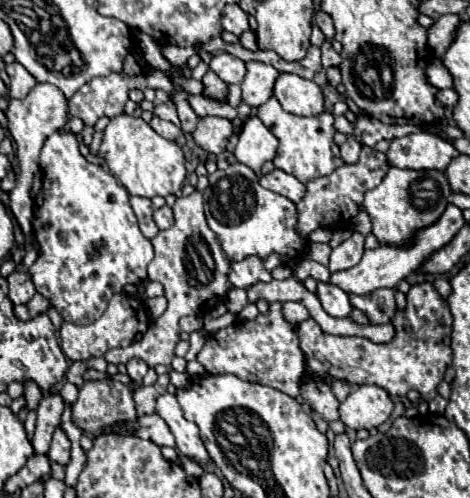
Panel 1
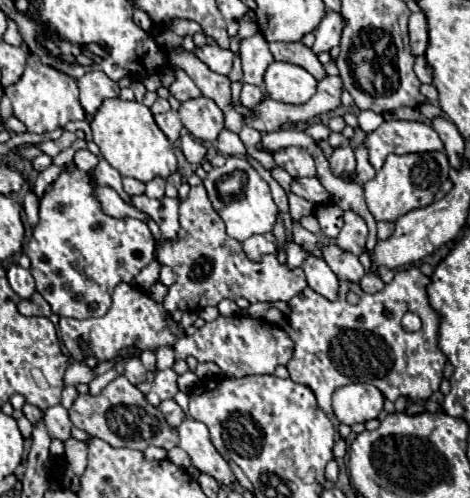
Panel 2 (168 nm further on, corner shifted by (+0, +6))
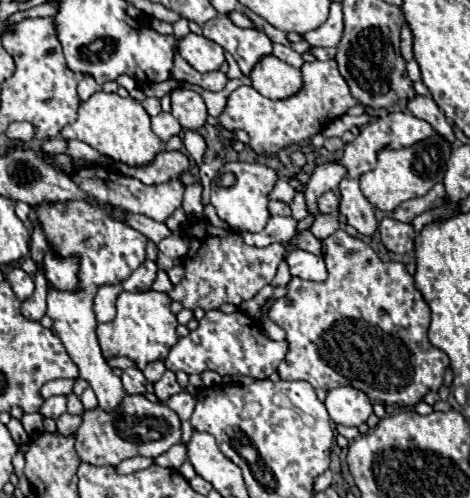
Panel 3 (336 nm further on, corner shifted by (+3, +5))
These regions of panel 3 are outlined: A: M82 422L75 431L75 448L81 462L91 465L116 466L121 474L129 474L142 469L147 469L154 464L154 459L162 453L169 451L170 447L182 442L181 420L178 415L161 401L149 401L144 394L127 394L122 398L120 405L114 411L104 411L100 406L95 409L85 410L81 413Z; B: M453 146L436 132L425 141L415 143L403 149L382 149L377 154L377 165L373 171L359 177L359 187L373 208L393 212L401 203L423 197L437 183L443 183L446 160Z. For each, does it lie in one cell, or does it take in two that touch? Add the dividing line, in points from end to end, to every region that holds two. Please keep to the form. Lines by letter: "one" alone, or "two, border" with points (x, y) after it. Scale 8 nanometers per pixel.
A: two, border (153, 459), (149, 456), (136, 454), (121, 461), (117, 466)
B: one

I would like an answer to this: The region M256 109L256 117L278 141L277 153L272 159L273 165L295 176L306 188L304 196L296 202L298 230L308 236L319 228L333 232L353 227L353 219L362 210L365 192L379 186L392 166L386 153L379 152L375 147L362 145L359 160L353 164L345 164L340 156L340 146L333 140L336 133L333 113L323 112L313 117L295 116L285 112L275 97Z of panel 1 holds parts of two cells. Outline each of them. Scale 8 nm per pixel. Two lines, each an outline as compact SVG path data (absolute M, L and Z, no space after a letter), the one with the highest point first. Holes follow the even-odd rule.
M275 97L256 109L258 111L256 117L278 141L277 153L272 159L275 168L292 174L302 183L307 183L312 178L327 176L345 164L340 156L340 146L333 140L336 133L333 113L323 112L313 117L295 116L285 112Z
M362 145L361 155L357 162L343 164L327 176L312 178L304 183L306 188L304 196L296 202L298 230L308 236L313 230L319 228L333 232L353 227L353 219L362 210L365 192L379 186L391 166L386 153L379 152L375 147Z

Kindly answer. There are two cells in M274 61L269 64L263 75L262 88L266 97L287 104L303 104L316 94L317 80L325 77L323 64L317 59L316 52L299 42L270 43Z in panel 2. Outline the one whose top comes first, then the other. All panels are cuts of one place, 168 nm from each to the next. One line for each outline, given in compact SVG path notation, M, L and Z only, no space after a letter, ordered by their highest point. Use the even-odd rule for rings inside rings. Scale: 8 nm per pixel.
M273 42L270 43L274 61L289 62L305 68L317 80L325 77L323 64L317 59L316 52L299 42Z
M273 61L263 75L266 97L287 104L303 104L316 94L317 79L305 68L289 62Z

